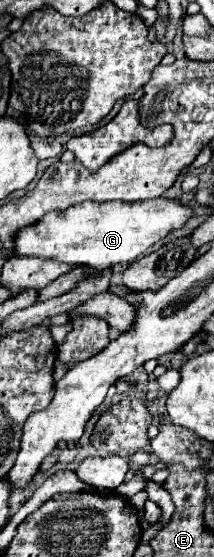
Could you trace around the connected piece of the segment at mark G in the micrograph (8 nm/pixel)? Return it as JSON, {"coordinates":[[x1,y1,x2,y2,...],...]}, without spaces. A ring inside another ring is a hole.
{"coordinates":[[146,199,136,203,80,203,64,215,48,213,40,223,20,231,16,239,16,255,40,255,40,259,64,259,64,263,94,269,136,261,146,249,166,235,182,229,192,217,192,209,176,199]]}

